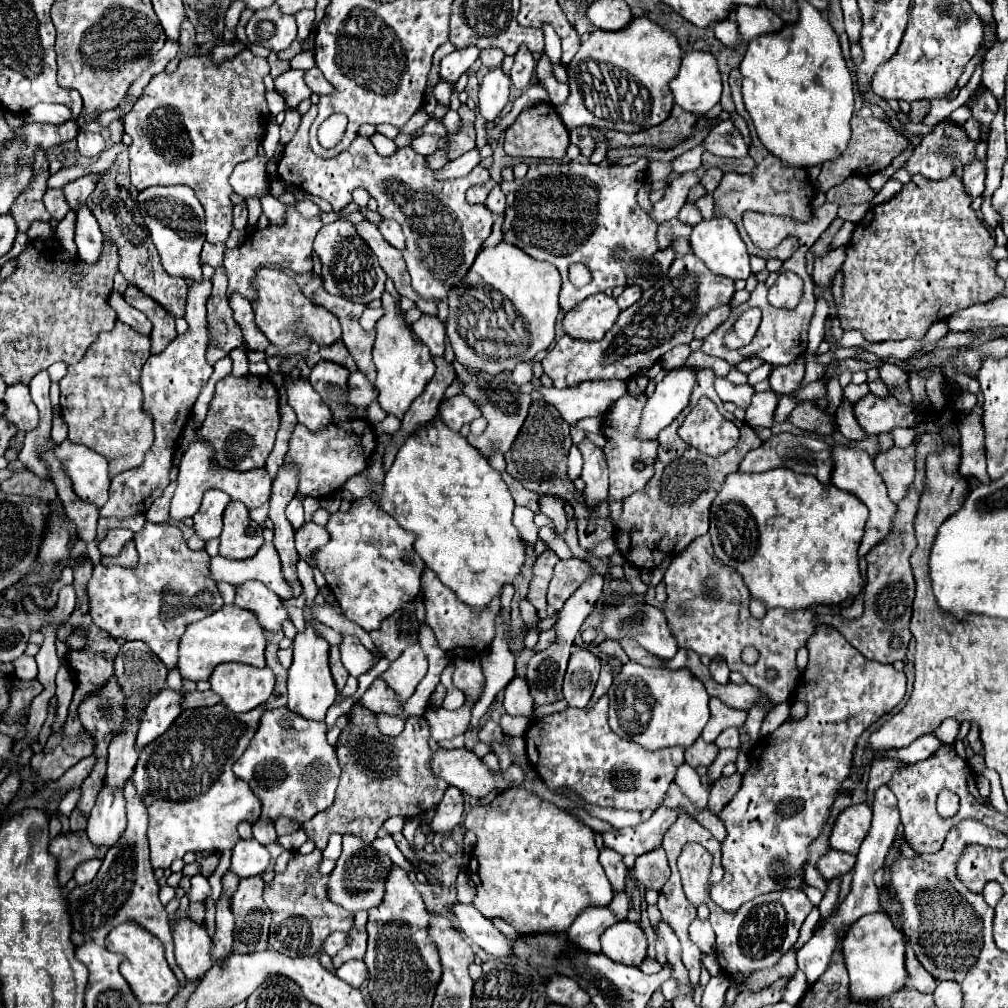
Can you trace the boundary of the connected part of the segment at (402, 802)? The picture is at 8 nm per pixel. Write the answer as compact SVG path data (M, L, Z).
M355 703L349 711L349 723L341 731L337 747L335 747L337 757L339 757L339 765L343 769L335 803L329 809L325 809L323 813L317 813L313 819L309 819L301 825L307 831L309 839L313 839L319 849L325 849L331 833L341 833L341 835L353 833L369 843L377 837L377 831L385 819L395 817L395 815L403 817L403 819L413 819L417 815L431 815L443 799L447 783L443 779L435 779L429 769L429 757L431 757L429 739L431 739L431 735L429 735L429 725L425 723L425 719L423 717L409 717L403 733L393 739L389 739L387 735L381 735L377 731L375 719L377 719L377 715L373 715L371 711L361 707L361 703Z

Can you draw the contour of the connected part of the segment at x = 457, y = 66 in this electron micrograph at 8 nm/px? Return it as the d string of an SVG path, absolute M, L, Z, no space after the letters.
M467 47L467 49L459 49L453 51L451 55L447 55L441 61L441 71L439 77L447 83L457 83L457 79L469 71L469 67L473 65L473 61L479 57L479 49L477 47Z

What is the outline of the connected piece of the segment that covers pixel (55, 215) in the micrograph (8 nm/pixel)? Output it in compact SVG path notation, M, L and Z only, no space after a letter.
M47 189L45 197L43 197L43 203L45 203L51 219L55 219L55 221L63 221L65 215L69 213L69 205L65 203L65 197L63 197L61 189Z

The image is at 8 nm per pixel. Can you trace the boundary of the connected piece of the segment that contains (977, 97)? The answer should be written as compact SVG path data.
M979 89L971 99L969 105L973 107L973 119L983 127L983 139L987 139L989 125L997 113L997 99L991 95L989 89Z

